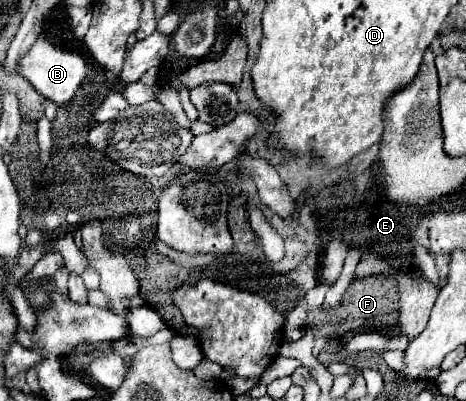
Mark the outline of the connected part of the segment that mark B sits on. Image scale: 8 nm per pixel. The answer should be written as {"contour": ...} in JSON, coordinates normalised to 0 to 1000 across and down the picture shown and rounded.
{"contour":[[[82,97],[64,127],[43,147],[43,177],[47,187],[73,212],[73,222],[94,237],[99,247],[107,247],[120,262],[133,262],[142,252],[150,252],[163,227],[172,222],[172,212],[185,197],[185,152],[155,127],[133,127],[129,117],[116,117],[112,107],[103,107],[99,97]]]}

